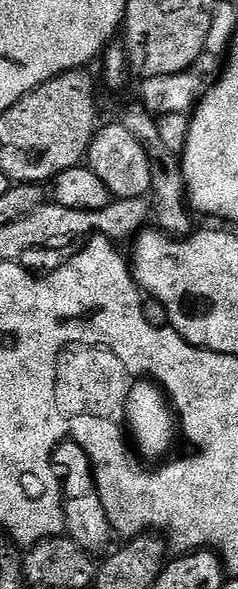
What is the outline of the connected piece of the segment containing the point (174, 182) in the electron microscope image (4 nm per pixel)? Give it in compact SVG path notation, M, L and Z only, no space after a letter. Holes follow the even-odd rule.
M144 108L129 110L123 117L123 125L143 144L143 152L147 152L147 160L151 164L151 214L156 225L164 230L166 234L172 234L175 238L187 238L194 233L193 218L194 211L187 201L185 191L185 173L181 167L182 159L167 149L165 141L159 136L157 118ZM154 198L154 199L153 199ZM157 201L157 203L155 202Z

